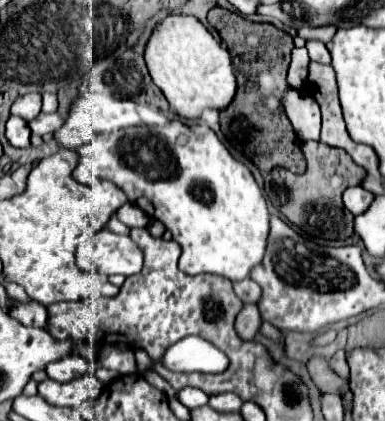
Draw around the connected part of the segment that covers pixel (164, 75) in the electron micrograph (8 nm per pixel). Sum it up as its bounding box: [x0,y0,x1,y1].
[145,16,237,118]

